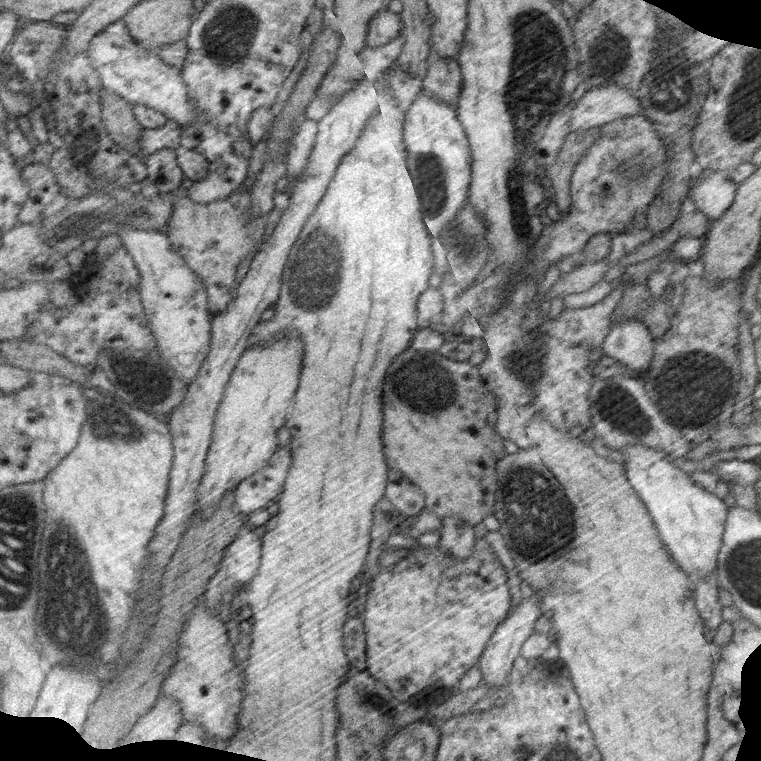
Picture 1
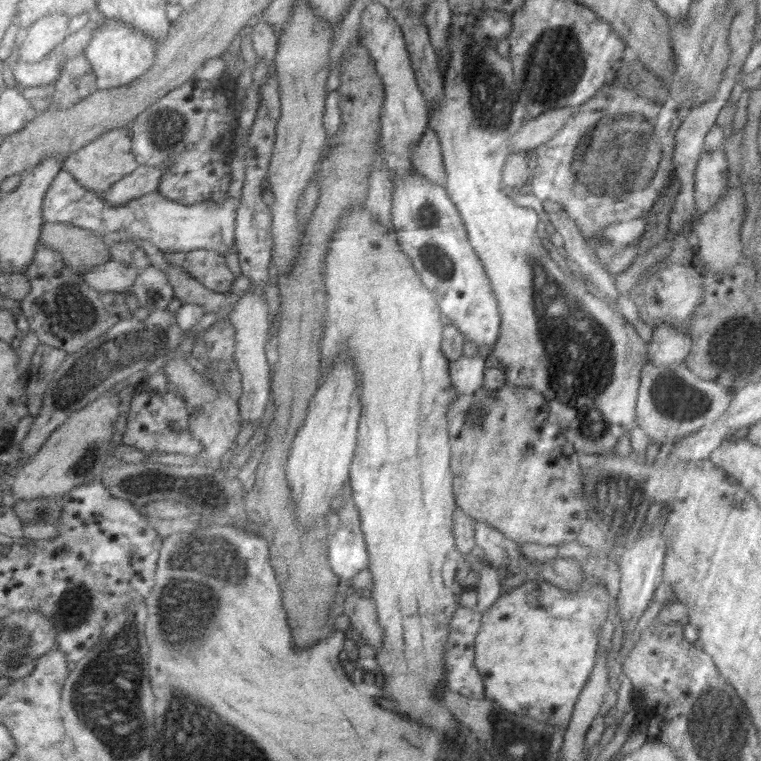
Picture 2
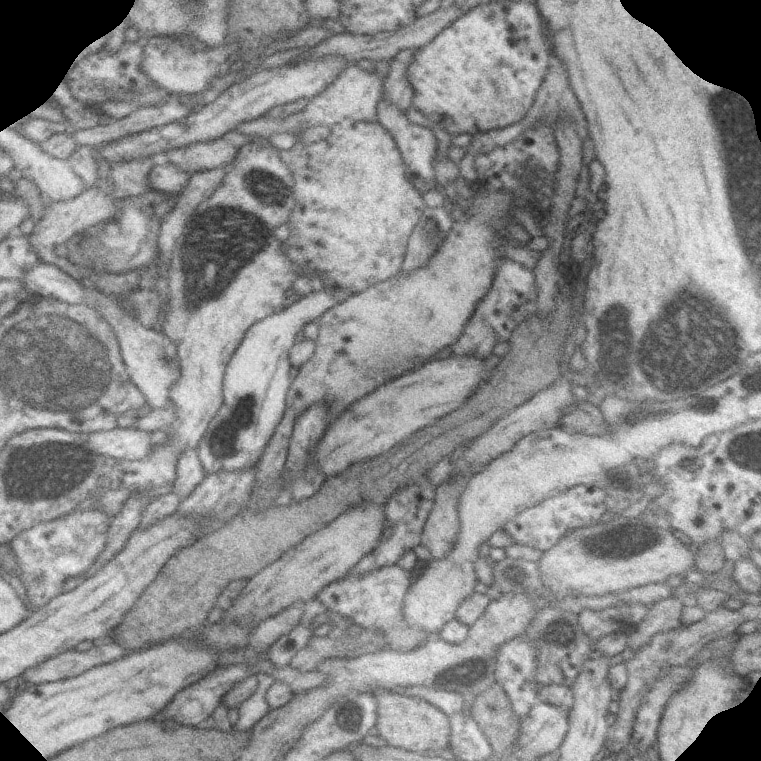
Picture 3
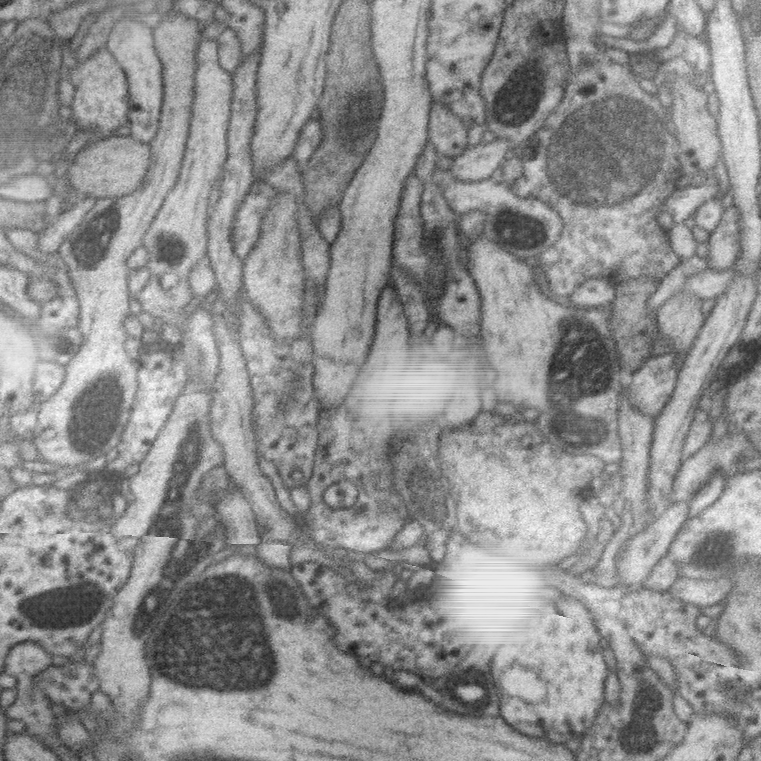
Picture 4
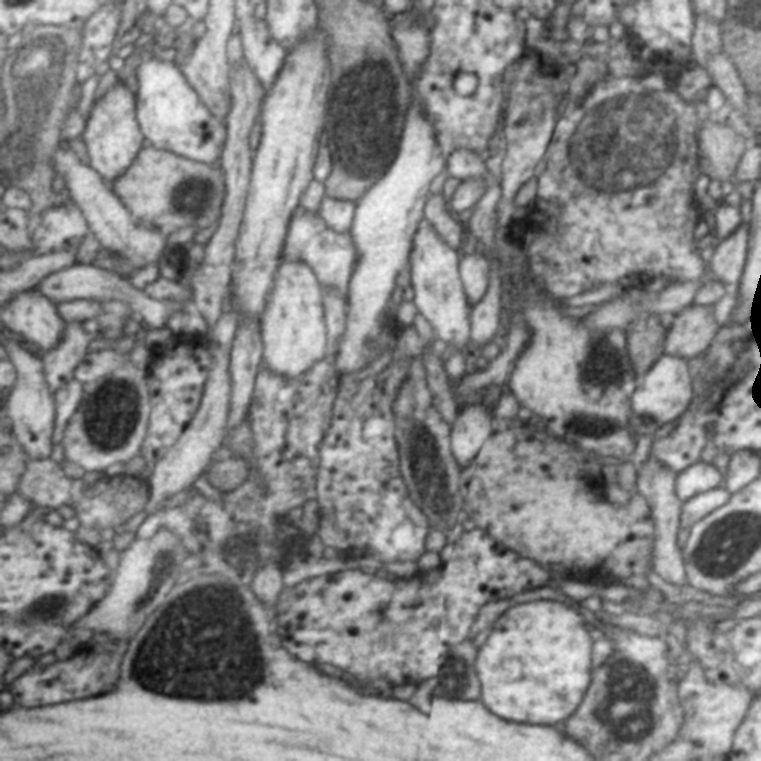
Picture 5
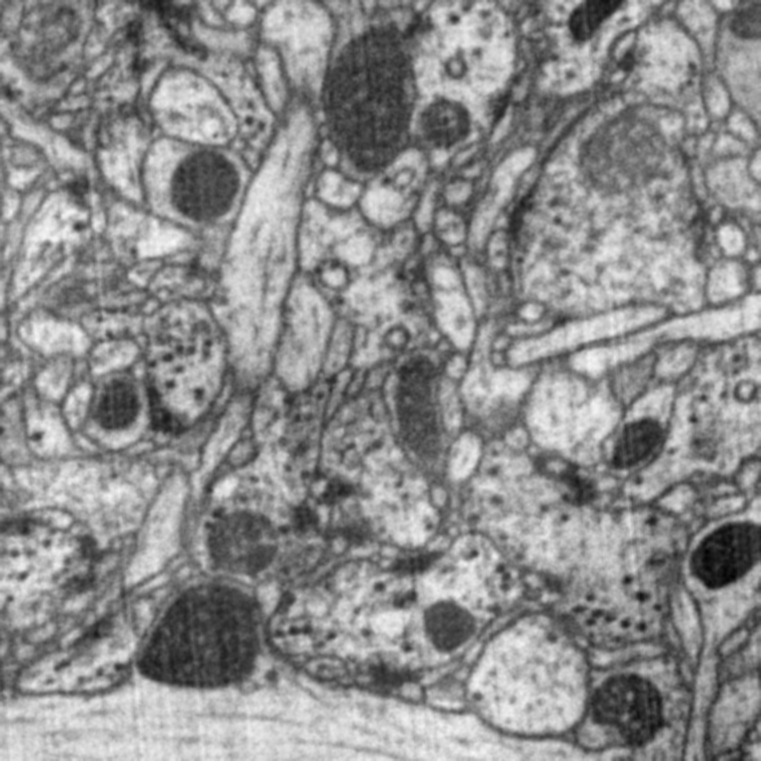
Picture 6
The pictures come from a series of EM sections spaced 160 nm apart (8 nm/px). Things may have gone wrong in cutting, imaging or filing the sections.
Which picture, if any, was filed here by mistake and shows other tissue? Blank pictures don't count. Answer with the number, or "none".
none

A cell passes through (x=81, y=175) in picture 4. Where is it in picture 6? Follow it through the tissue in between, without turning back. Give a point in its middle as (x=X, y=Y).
(x=199, y=187)

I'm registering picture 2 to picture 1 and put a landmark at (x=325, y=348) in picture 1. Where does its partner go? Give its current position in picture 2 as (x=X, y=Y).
(x=359, y=411)

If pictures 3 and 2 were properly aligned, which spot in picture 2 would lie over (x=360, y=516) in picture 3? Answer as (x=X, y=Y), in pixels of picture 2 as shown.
(x=297, y=272)

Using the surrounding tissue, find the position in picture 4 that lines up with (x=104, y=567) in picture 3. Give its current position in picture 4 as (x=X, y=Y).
(x=421, y=49)

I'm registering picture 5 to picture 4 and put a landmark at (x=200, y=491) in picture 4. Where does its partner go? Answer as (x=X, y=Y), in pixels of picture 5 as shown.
(x=214, y=504)

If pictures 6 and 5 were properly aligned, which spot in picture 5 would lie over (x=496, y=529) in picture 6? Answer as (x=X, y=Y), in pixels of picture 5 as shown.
(x=498, y=519)

